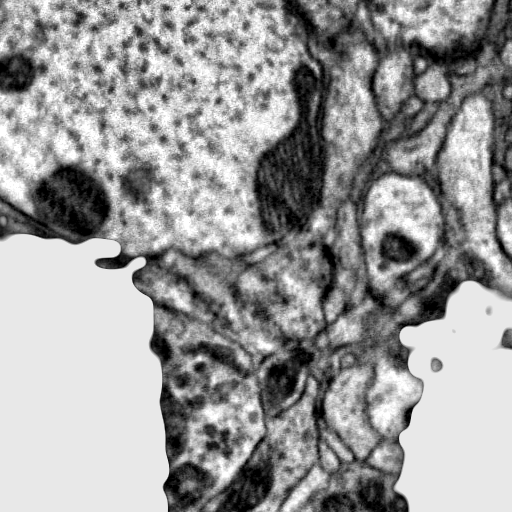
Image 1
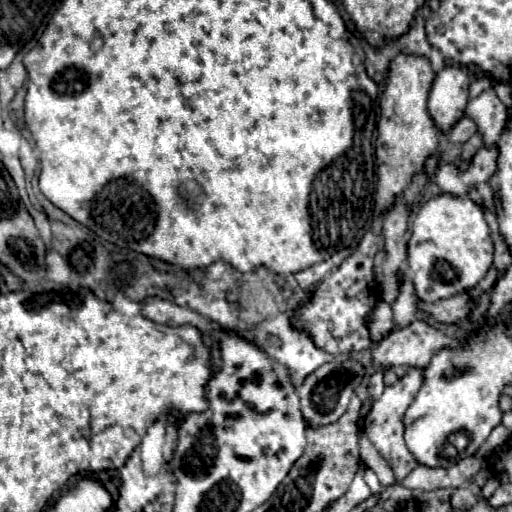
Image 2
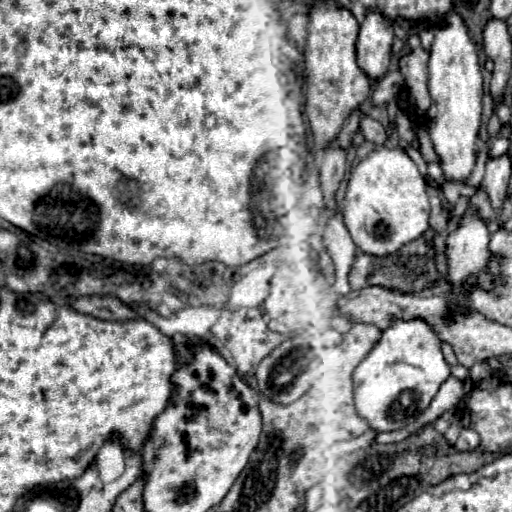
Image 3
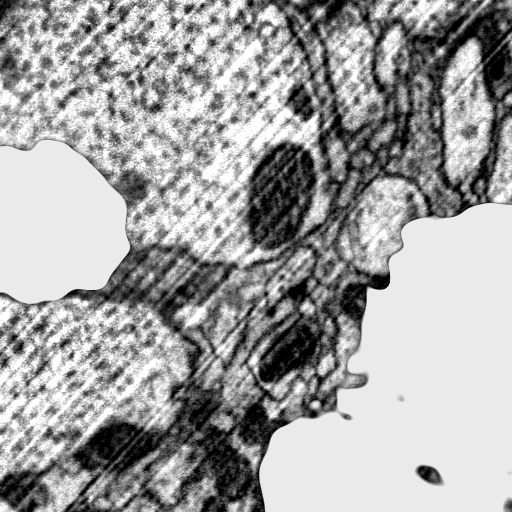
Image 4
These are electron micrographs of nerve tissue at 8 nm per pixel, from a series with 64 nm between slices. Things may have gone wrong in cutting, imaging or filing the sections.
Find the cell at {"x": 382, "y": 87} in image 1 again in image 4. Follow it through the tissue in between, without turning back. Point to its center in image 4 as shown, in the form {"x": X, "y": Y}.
{"x": 393, "y": 57}

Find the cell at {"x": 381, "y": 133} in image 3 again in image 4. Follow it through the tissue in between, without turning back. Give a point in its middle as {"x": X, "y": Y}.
{"x": 365, "y": 158}

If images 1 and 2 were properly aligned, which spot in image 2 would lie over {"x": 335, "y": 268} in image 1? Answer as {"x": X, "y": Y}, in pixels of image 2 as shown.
{"x": 383, "y": 288}

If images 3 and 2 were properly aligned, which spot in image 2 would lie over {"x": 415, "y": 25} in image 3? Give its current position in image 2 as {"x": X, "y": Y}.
{"x": 491, "y": 71}

